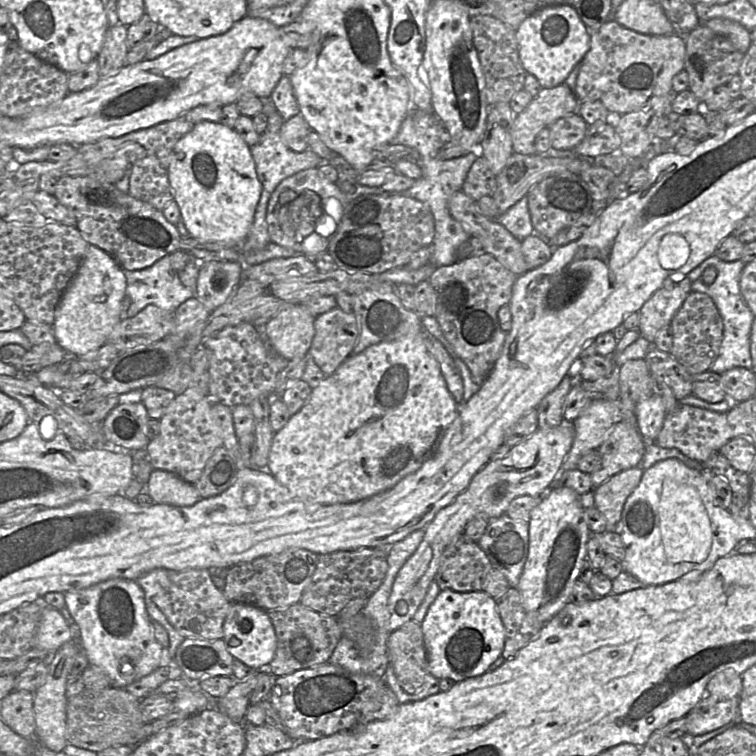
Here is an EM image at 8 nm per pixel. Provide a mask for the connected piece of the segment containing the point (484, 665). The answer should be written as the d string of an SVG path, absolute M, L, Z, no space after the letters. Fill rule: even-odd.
M441 590L429 606L420 626L427 652L429 673L438 680L448 678L457 683L467 678L482 675L501 656L504 648L505 628L497 609L496 600L483 591Z

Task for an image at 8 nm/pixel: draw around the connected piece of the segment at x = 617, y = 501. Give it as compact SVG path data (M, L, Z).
M641 466L624 470L596 487L594 507L604 516L606 531L618 531L625 501L639 484L643 471Z

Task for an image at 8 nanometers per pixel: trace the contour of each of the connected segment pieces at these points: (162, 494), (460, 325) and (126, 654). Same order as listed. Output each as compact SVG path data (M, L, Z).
M158 469L151 472L146 491L156 504L189 507L202 499L194 484L173 473Z
M483 253L437 268L428 282L436 292L436 318L445 339L452 346L455 354L468 367L474 382L481 386L492 371L499 358L507 332L498 321L497 313L502 306L508 305L517 276L504 267L492 255Z
M109 579L77 591L65 592L65 606L80 628L80 642L90 666L103 670L110 678L110 687L127 685L162 666L163 647L153 635L151 619L145 608L144 593L136 580Z

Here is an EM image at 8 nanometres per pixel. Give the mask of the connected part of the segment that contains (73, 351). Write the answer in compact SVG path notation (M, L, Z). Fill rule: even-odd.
M89 244L76 274L70 281L55 309L53 330L59 346L69 356L81 357L96 351L106 344L111 332L122 319L121 303L125 296L126 278L124 269L106 251Z

